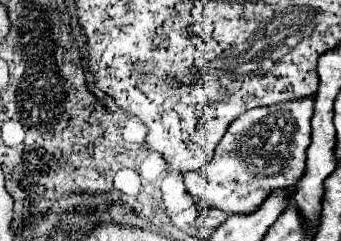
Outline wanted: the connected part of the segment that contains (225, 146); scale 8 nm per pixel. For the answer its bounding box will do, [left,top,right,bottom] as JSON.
[185,95,313,213]

